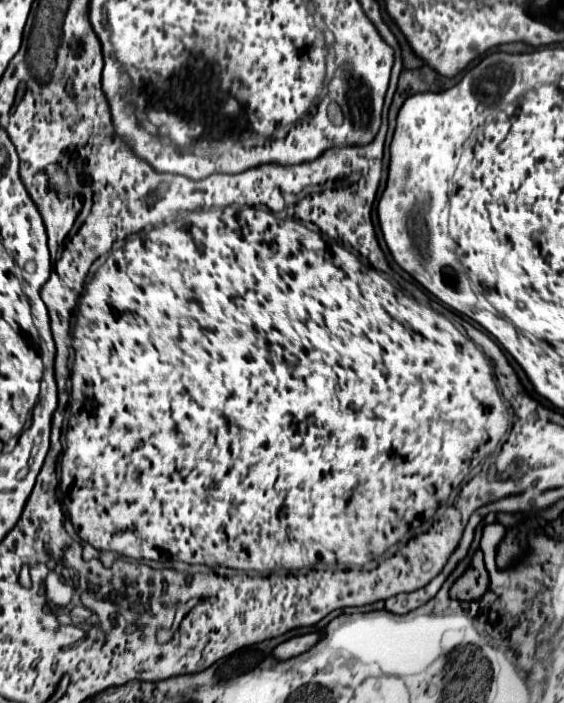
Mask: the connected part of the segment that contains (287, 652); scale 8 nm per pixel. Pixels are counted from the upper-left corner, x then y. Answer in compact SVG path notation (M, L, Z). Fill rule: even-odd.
M307 633L307 635L299 635L299 637L293 637L281 645L277 645L273 649L273 657L277 661L287 661L287 659L293 659L305 651L309 651L313 645L317 645L317 641L321 639L321 633Z

